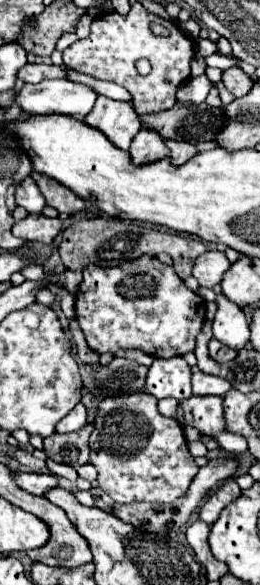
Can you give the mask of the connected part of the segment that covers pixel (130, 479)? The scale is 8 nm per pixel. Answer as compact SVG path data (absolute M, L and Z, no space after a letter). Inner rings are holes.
M120 393L100 401L90 435L90 463L98 471L98 485L118 503L170 503L182 497L198 465L188 451L184 427L164 417L148 393Z

